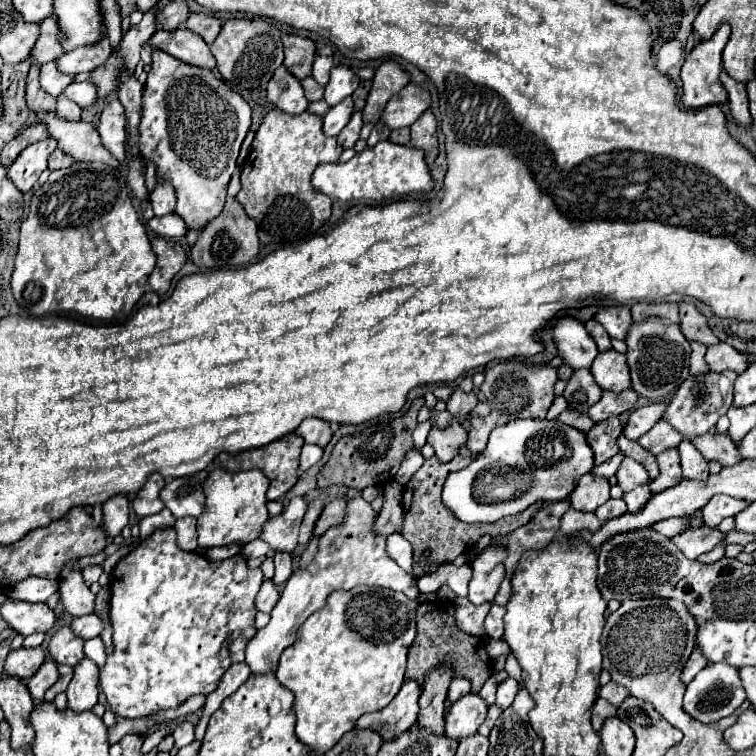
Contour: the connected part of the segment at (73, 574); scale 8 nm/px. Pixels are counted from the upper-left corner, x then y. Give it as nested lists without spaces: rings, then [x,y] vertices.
[[[72,558],[60,572],[60,600],[72,616],[84,616],[94,610],[94,594],[84,584],[78,558]]]

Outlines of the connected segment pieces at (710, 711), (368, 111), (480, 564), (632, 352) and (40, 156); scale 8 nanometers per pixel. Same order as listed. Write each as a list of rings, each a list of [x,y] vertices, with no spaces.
[[[708,664],[700,674],[686,686],[684,710],[702,724],[714,724],[730,714],[734,714],[746,702],[746,692],[742,688],[738,668],[728,664]]]
[[[386,60],[376,68],[376,74],[372,78],[372,88],[366,98],[366,106],[362,110],[364,122],[378,122],[380,114],[386,106],[386,102],[406,84],[410,82],[408,74],[400,68],[398,62]]]
[[[496,544],[482,550],[472,562],[472,580],[468,584],[468,600],[472,604],[492,602],[500,582],[504,580],[504,560],[506,560],[506,546]]]
[[[646,318],[644,322],[634,322],[628,330],[626,344],[632,388],[638,396],[648,398],[652,402],[662,400],[664,396],[670,396],[688,376],[690,344],[684,338],[684,334],[680,334],[678,324],[666,324],[662,318]]]
[[[46,138],[24,148],[22,154],[14,160],[14,164],[8,168],[8,178],[20,192],[28,192],[34,186],[38,176],[46,170],[46,160],[56,150],[56,146],[58,144],[54,138]]]

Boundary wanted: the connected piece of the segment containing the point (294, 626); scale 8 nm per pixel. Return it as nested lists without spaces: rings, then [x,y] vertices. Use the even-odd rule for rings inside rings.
[[[356,496],[348,502],[348,516],[344,524],[320,536],[316,558],[306,568],[300,568],[298,572],[290,576],[290,580],[286,582],[282,590],[278,604],[274,606],[270,614],[270,622],[264,628],[260,628],[246,646],[246,664],[250,666],[252,674],[266,674],[266,672],[276,670],[280,654],[284,652],[286,646],[294,644],[296,632],[302,626],[302,622],[314,610],[324,606],[328,594],[334,590],[350,590],[358,584],[368,584],[368,586],[382,586],[382,588],[402,592],[410,600],[416,600],[420,596],[416,578],[406,574],[386,554],[386,538],[376,538],[372,534],[374,518],[376,514],[372,512],[370,504],[362,496]]]

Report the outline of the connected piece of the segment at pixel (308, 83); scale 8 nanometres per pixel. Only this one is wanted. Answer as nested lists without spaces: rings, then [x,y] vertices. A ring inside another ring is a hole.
[[[308,76],[308,78],[300,80],[300,84],[302,84],[302,88],[304,88],[304,94],[306,94],[308,102],[320,100],[320,98],[324,96],[324,88],[322,88],[322,86],[312,78],[312,76]]]

